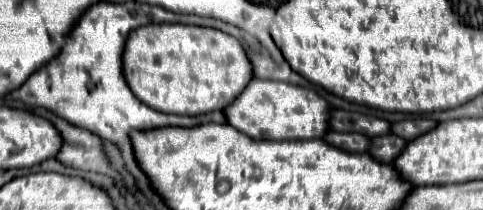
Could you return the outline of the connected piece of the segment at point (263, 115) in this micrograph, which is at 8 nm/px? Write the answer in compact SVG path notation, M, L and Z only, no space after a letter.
M248 83L244 93L224 109L228 125L252 139L318 139L328 131L330 105L312 89L290 83Z

